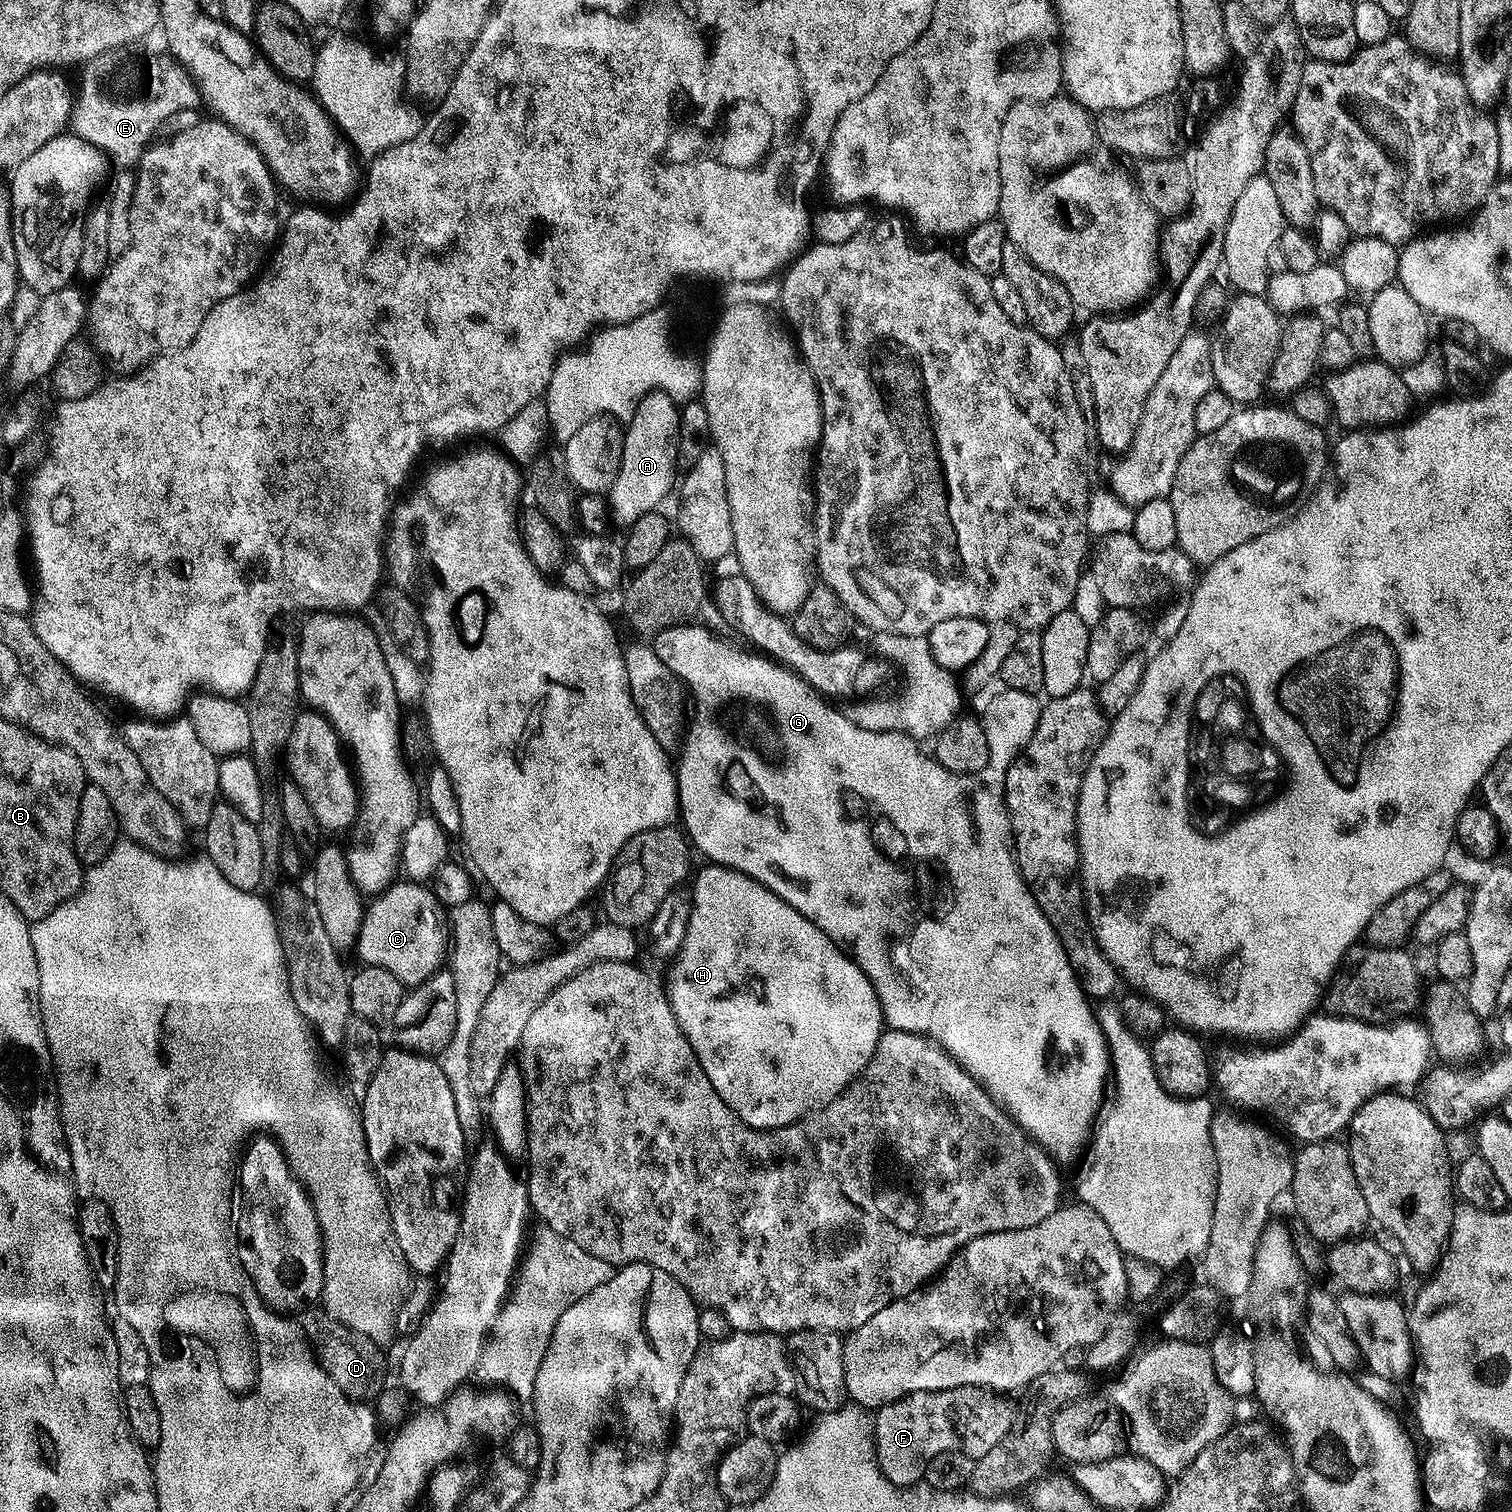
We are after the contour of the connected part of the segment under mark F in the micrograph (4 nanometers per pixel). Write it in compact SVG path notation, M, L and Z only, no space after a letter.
M946 1388L933 1392L912 1392L878 1409L874 1416L876 1460L895 1484L921 1483L924 1471L934 1458L946 1450L965 1452L978 1458L987 1454L1012 1429L1012 1404L1004 1396L986 1388Z

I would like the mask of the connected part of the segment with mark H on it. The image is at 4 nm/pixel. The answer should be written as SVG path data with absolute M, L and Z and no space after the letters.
M714 863L704 867L708 868L695 873L696 889L691 889L690 892L690 922L686 926L686 936L682 938L679 950L671 957L672 969L668 972L668 984L666 980L668 1001L674 1010L674 1018L682 1034L686 1034L702 1070L706 1070L710 1086L714 1086L718 1098L722 1098L722 1102L726 1102L726 1106L730 1106L730 1110L734 1110L738 1118L742 1118L742 1122L752 1128L781 1128L787 1124L795 1124L803 1116L817 1112L819 1108L824 1108L834 1098L841 1096L844 1089L870 1062L880 1041L880 1033L886 1028L876 991L849 953L839 944L835 944L816 923L798 914L798 910L794 910L794 906L790 906L778 894L774 894L744 872L721 868L719 864Z

